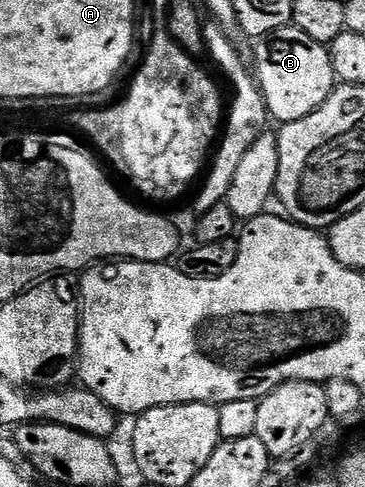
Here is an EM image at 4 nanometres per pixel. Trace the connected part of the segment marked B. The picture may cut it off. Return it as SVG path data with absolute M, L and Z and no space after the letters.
M293 23L286 25L283 29L277 29L275 33L269 33L267 37L261 38L261 40L259 40L255 45L258 46L256 46L254 49L254 65L252 61L252 69L256 74L256 80L258 82L259 89L262 91L262 97L266 101L267 114L269 114L273 120L275 117L275 119L278 120L278 123L295 121L296 119L304 119L308 115L312 115L312 111L316 111L318 108L320 108L321 105L323 105L323 103L329 99L331 93L334 92L336 88L336 78L334 72L332 71L332 59L330 58L329 48L321 45L320 43L316 43L316 39L311 39L309 35L304 35L304 31L297 29Z

